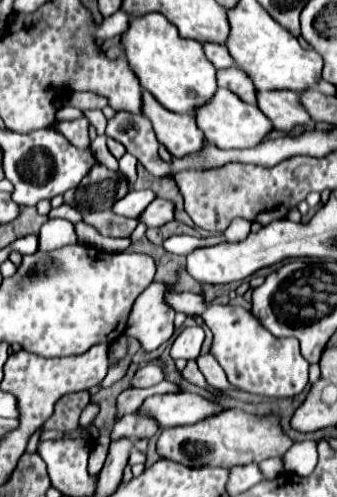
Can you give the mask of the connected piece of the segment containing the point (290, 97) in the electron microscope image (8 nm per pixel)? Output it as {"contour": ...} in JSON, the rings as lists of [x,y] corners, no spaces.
{"contour":[[[277,89],[277,93],[257,91],[257,107],[273,123],[273,129],[291,131],[295,125],[305,125],[307,131],[313,131],[315,121],[301,107],[299,95],[289,89]]]}

